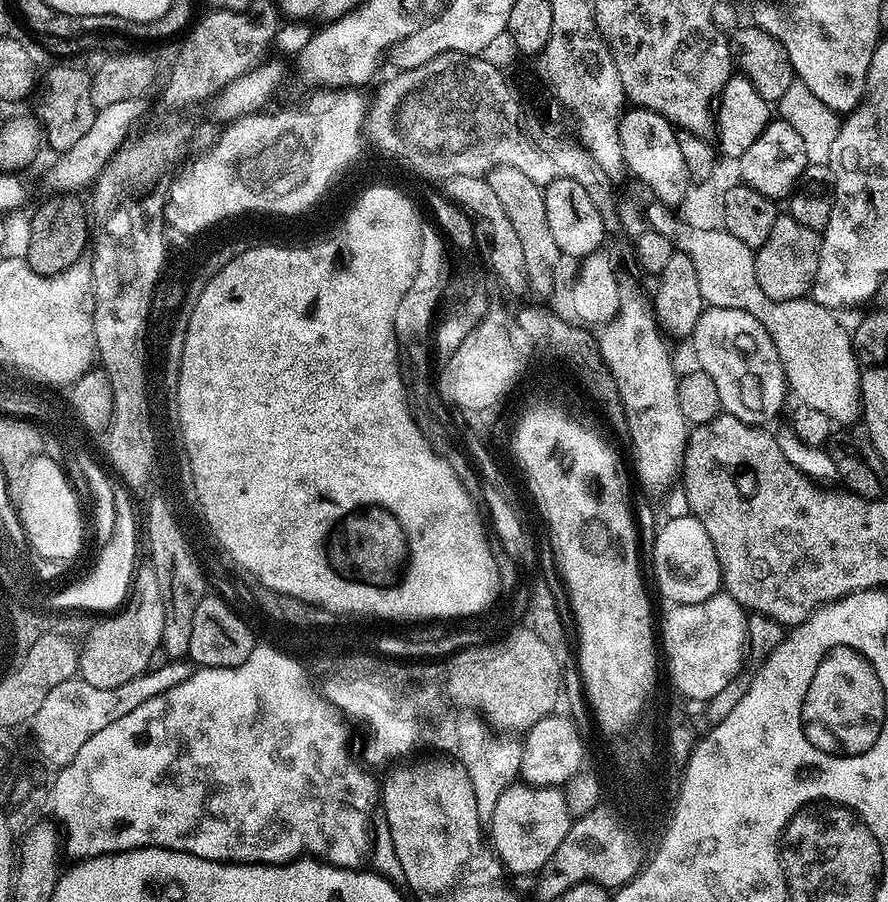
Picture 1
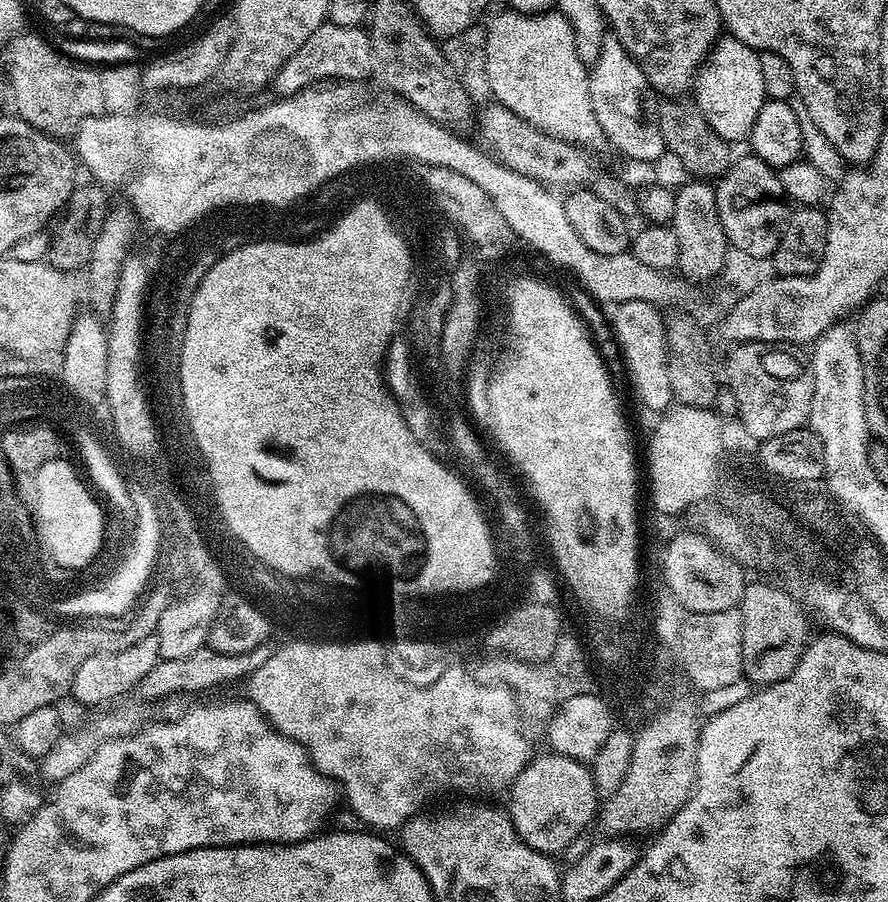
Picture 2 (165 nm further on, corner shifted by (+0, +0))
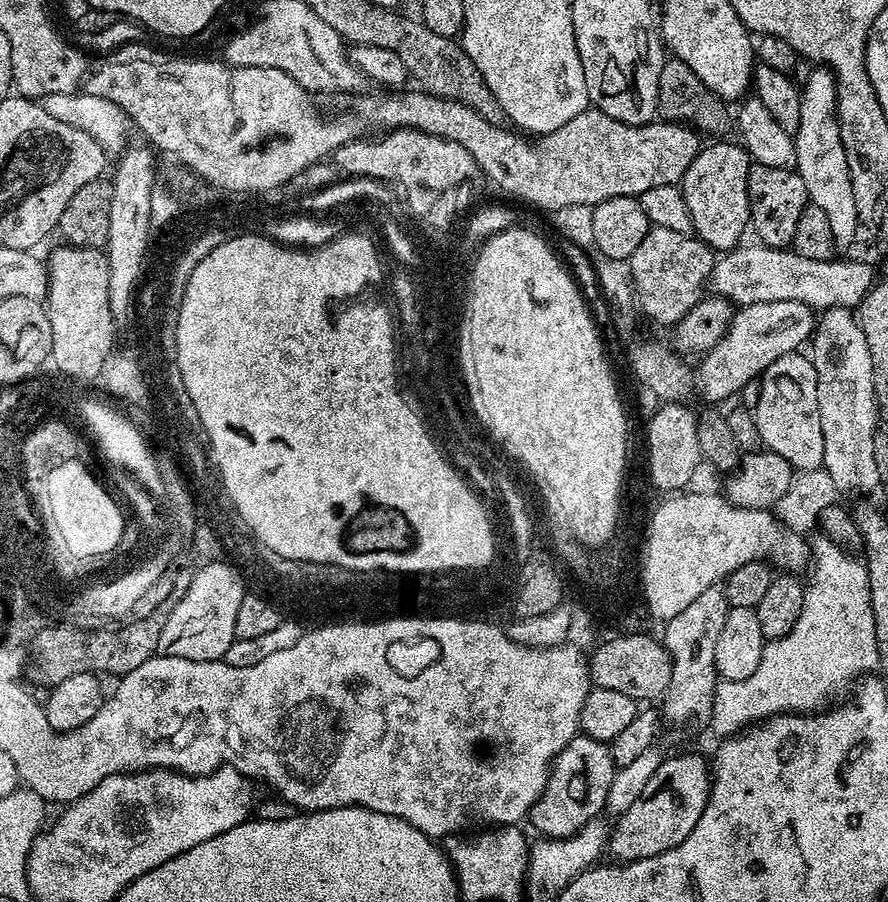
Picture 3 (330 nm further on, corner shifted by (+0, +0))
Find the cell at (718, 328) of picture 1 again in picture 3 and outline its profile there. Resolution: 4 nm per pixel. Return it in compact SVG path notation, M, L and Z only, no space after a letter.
M799 351L787 352L782 358L770 362L770 366L759 377L760 393L756 396L754 415L760 435L761 445L767 451L778 454L790 462L797 473L814 471L824 466L824 443L822 442L822 422L818 418L818 378L811 359Z

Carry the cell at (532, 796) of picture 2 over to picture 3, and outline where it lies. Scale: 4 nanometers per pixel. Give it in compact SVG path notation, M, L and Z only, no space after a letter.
M577 734L556 756L552 769L548 771L546 786L532 807L530 821L540 831L539 835L563 840L586 826L586 822L597 819L605 811L610 782L616 772L612 749L605 741Z

